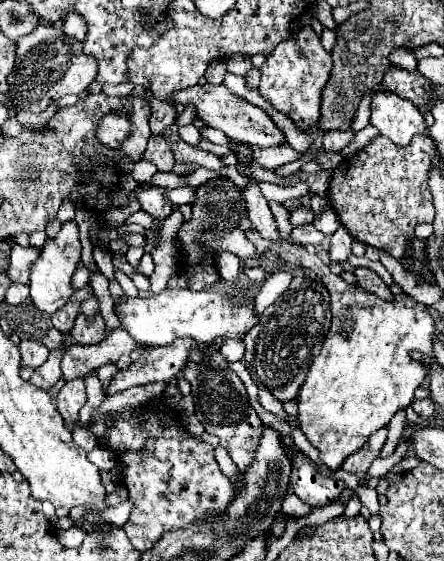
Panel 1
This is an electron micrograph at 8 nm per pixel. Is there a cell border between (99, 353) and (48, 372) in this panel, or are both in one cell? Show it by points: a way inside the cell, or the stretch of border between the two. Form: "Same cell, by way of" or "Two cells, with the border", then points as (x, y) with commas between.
Two cells, with the border (62, 379), (61, 361), (65, 349), (67, 347)

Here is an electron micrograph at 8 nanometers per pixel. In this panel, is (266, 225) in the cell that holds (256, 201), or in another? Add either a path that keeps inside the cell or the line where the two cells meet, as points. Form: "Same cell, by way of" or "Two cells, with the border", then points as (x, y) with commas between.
Same cell, by way of (261, 212)

